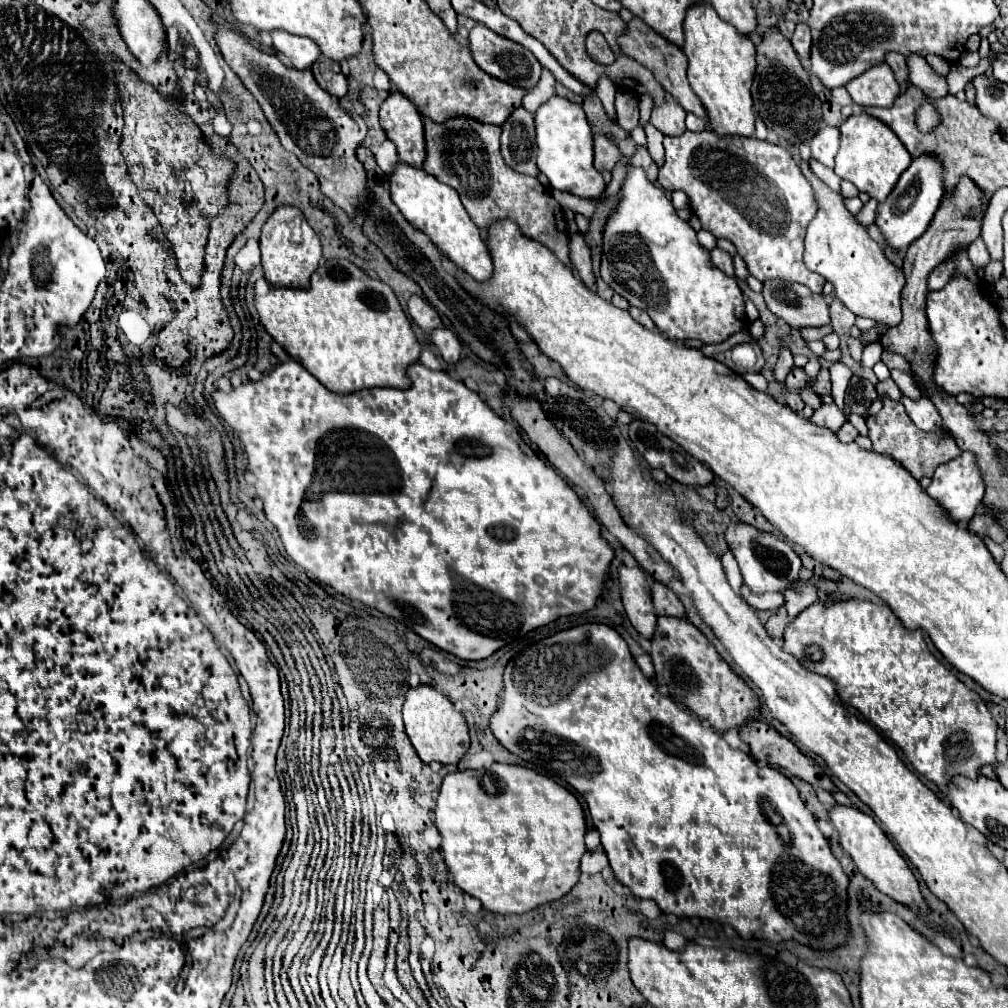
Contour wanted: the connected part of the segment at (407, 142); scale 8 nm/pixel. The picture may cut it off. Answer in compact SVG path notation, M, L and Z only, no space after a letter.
M397 92L383 102L379 120L387 138L397 146L399 162L413 168L423 168L427 150L423 138L423 120L417 108Z

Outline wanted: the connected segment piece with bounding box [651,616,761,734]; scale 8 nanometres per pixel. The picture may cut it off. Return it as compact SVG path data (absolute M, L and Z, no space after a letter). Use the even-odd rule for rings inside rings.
M659 616L657 630L651 640L651 658L657 672L655 682L665 686L673 698L695 712L701 720L709 720L717 732L723 734L727 730L739 730L755 718L755 714L759 714L759 696L729 668L729 664L717 654L715 646L687 620Z

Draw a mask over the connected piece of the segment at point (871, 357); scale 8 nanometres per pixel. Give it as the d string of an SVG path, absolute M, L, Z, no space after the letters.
M873 342L873 344L865 346L865 350L863 350L863 362L861 364L871 368L873 364L877 364L881 360L881 352L883 352L883 346L879 342Z

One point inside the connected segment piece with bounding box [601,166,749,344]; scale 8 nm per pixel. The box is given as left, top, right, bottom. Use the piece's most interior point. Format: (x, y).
(651, 257)

